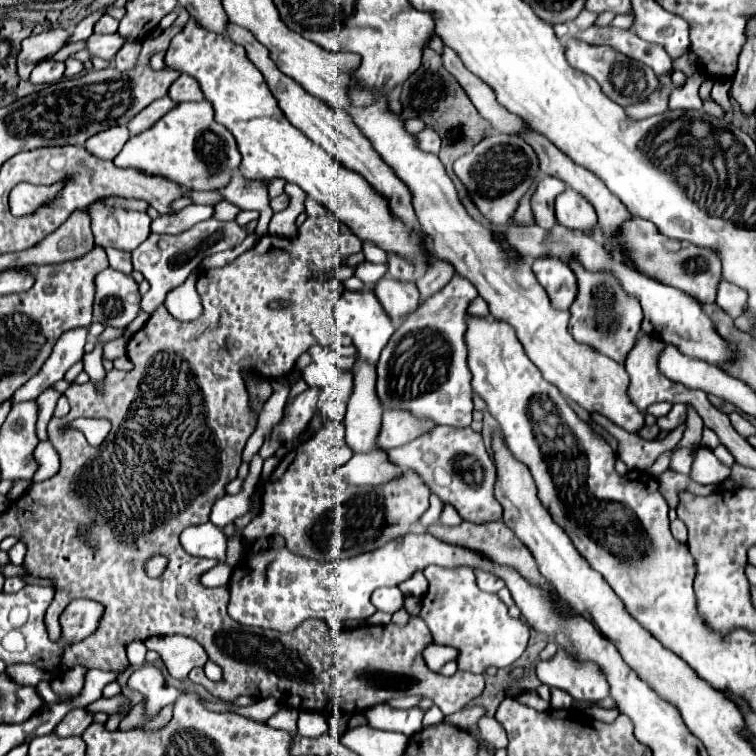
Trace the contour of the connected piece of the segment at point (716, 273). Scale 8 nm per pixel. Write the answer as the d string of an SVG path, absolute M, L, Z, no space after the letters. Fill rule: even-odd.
M634 217L632 221L624 223L624 227L620 229L620 241L624 243L624 249L626 249L628 257L632 259L632 263L640 271L644 271L644 275L650 275L666 285L672 285L672 287L696 297L702 303L716 301L716 287L722 279L720 255L716 255L716 251L696 247L688 241L680 241L678 251L674 251L674 241L664 237L662 233L658 233L654 223L640 219L640 217Z

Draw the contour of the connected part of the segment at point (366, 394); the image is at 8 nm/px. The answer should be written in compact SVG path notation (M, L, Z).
M356 359L356 373L354 373L354 393L348 401L348 415L346 415L346 441L350 449L356 451L376 451L376 435L380 433L380 419L382 419L382 405L378 401L376 389L376 369Z

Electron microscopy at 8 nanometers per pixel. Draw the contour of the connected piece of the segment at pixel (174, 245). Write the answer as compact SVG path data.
M208 219L208 221L196 223L194 227L190 227L188 231L184 231L180 235L156 235L156 233L152 233L136 251L132 251L134 269L140 271L146 277L146 281L150 283L150 290L141 298L142 311L152 315L158 305L166 299L166 293L170 289L174 289L176 285L182 285L186 281L186 277L202 263L204 257L240 245L254 231L254 227L256 227L256 221L248 223L246 227L240 227L236 223Z

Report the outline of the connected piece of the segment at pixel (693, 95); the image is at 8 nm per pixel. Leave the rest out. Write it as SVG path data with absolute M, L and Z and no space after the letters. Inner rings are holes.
M694 71L692 77L682 87L676 87L669 95L668 109L682 111L700 111L702 109L702 99L698 97L698 87L704 81L702 71Z

